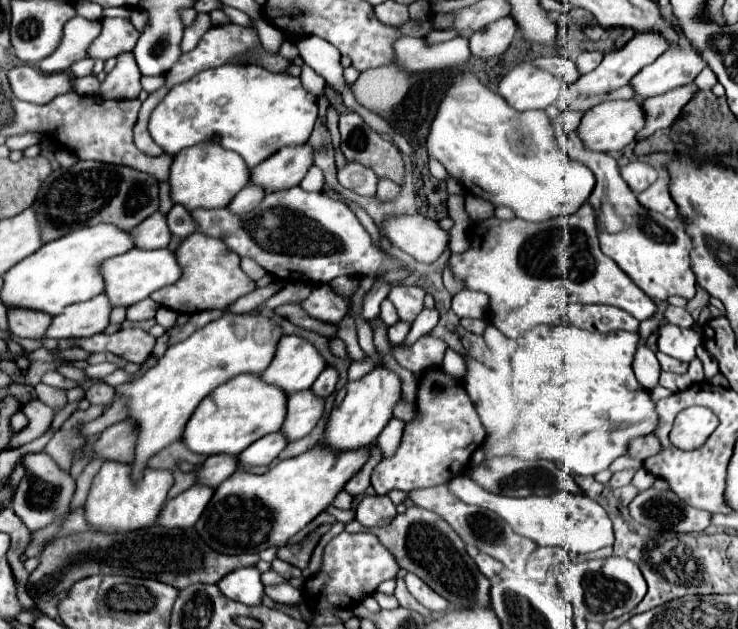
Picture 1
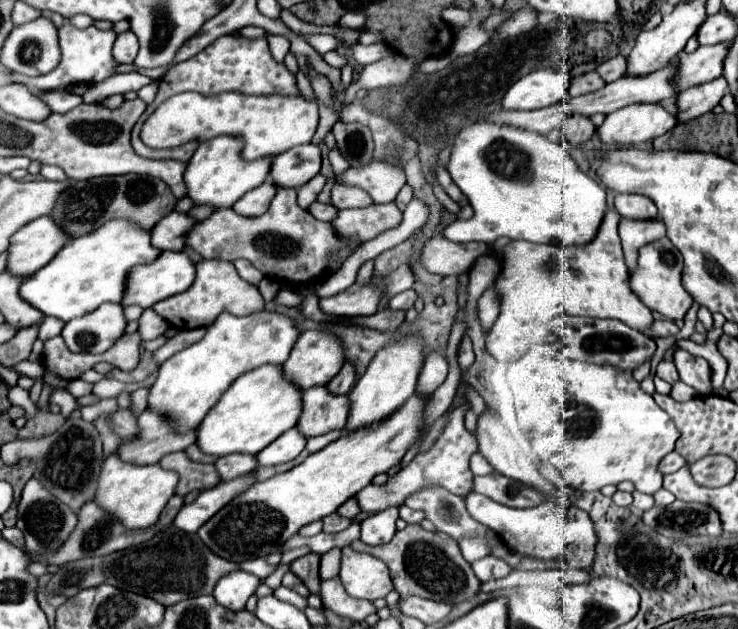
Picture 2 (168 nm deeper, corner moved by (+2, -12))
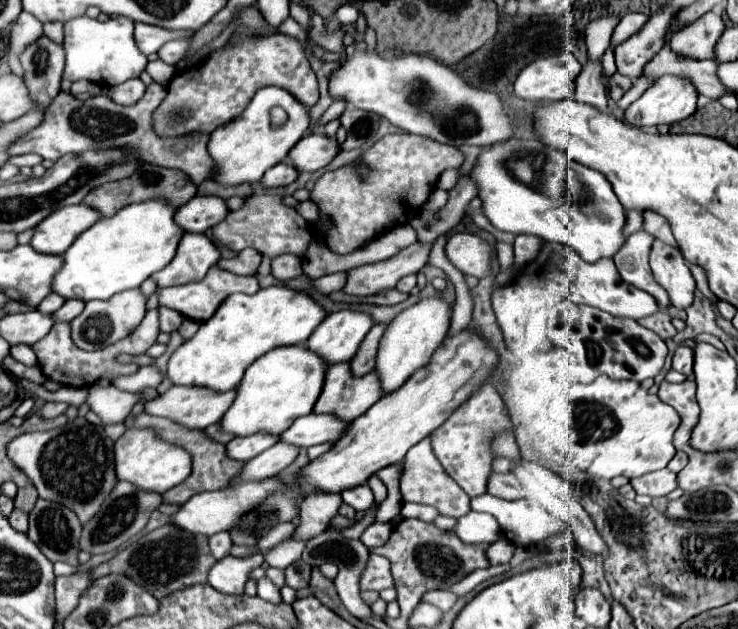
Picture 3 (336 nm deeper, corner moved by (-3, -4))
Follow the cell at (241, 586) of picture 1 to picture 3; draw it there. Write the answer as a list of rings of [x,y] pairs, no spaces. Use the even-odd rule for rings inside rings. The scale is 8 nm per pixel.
[[[254,554],[254,556],[248,556],[248,558],[226,556],[210,568],[208,584],[222,594],[242,594],[244,584],[248,580],[248,572],[252,568],[260,566],[262,562],[264,562],[262,554]]]

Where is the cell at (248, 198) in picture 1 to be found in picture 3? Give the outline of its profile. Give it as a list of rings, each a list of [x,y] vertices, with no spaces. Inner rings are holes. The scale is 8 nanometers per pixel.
[[[280,162],[280,164],[272,166],[272,168],[264,174],[262,184],[264,184],[266,188],[288,186],[288,184],[292,184],[296,178],[298,178],[298,170],[296,170],[294,166],[290,166],[290,164],[286,164],[286,162]]]

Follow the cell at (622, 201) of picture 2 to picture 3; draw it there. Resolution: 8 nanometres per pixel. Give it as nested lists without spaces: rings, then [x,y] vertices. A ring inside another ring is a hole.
[[[644,212],[644,230],[650,232],[654,238],[658,238],[658,240],[674,246],[674,248],[678,248],[678,242],[674,240],[670,226],[656,212]]]

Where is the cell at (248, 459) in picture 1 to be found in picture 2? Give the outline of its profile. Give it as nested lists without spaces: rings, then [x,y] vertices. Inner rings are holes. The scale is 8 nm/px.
[[[291,428],[285,434],[281,434],[275,442],[271,442],[267,448],[263,448],[255,458],[259,466],[277,466],[297,458],[303,448],[305,448],[305,438],[297,428]]]

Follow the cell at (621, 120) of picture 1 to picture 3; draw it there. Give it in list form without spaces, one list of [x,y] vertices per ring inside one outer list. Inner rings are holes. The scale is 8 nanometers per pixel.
[[[662,76],[656,80],[652,88],[648,88],[640,100],[636,100],[630,108],[626,108],[624,116],[632,126],[646,128],[646,126],[658,126],[658,124],[674,124],[680,122],[696,112],[696,102],[698,102],[698,90],[692,84],[690,78],[684,76]]]

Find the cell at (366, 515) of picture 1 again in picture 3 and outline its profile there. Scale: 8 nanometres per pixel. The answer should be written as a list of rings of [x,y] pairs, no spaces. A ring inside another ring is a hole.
[[[374,522],[374,524],[368,526],[366,532],[360,536],[360,542],[362,542],[366,548],[378,548],[378,546],[386,544],[390,532],[392,532],[392,524],[378,524],[378,522]]]

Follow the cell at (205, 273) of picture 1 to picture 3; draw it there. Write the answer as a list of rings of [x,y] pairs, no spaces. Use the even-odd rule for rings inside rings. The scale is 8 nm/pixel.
[[[212,268],[202,280],[192,282],[192,284],[182,284],[182,286],[172,286],[172,288],[162,288],[160,290],[160,306],[172,308],[184,316],[188,316],[190,320],[196,322],[206,322],[208,318],[214,316],[214,312],[218,310],[218,306],[234,292],[242,292],[242,294],[254,294],[258,292],[258,280],[256,276],[238,276],[238,274],[230,274],[226,270],[218,270]]]

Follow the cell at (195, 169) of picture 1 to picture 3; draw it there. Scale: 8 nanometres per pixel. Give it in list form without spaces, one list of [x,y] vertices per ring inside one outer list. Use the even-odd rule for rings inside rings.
[[[276,86],[258,90],[252,102],[236,120],[216,128],[210,134],[208,152],[216,160],[214,180],[222,184],[232,184],[232,186],[260,180],[268,168],[280,164],[288,156],[294,144],[304,136],[304,130],[308,130],[308,124],[310,124],[310,108],[300,104],[288,90],[276,88]],[[276,106],[284,108],[288,114],[288,120],[280,126],[270,124],[270,110]]]

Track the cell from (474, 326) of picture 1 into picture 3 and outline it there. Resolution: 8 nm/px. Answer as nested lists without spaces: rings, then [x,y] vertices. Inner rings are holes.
[[[430,438],[420,440],[416,446],[412,446],[404,458],[404,474],[400,478],[400,494],[404,502],[420,502],[434,506],[442,516],[460,518],[470,512],[470,498],[468,494],[444,472],[438,458],[434,456],[430,448]]]

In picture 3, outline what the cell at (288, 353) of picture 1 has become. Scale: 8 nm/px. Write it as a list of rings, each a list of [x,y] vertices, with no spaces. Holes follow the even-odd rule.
[[[340,310],[326,316],[326,320],[312,332],[306,348],[316,352],[324,362],[338,364],[348,362],[358,352],[364,336],[374,326],[374,320],[366,312]]]

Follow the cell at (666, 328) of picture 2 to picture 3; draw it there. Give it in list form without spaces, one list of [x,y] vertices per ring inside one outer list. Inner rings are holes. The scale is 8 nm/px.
[[[656,312],[656,314],[648,316],[648,318],[642,318],[640,324],[644,328],[650,328],[652,332],[656,332],[662,340],[668,340],[668,338],[672,338],[676,334],[676,328],[672,326],[672,318],[666,312]]]

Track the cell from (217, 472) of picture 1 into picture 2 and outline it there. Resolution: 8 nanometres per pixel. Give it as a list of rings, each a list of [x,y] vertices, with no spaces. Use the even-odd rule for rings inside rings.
[[[233,454],[233,456],[225,456],[225,458],[219,458],[215,462],[215,468],[221,476],[223,482],[227,480],[235,480],[239,476],[245,476],[249,472],[253,472],[257,468],[257,460],[255,456],[241,456],[241,454]]]

